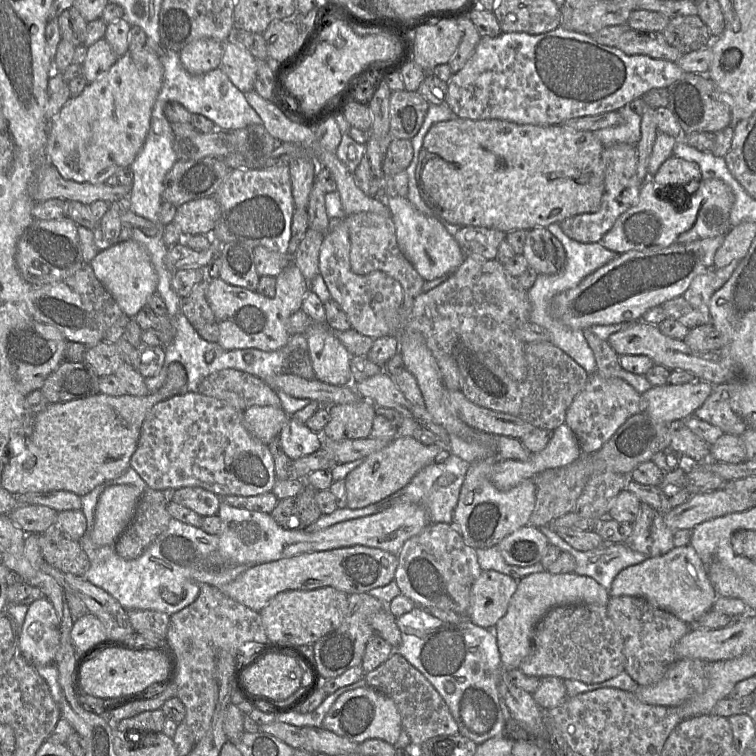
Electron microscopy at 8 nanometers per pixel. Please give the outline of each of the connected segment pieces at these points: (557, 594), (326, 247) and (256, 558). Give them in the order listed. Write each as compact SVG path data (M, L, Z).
M542 571L520 579L506 614L494 628L504 671L519 669L520 664L530 653L537 624L551 609L579 604L607 606L610 597L609 592L593 578L575 573L552 574Z
M344 219L336 221L325 234L319 256L319 270L332 299L345 311L354 330L373 339L392 335L385 320L385 315L398 311L404 300L401 284L382 271L359 275L352 271L350 265L349 228Z
M220 498L217 514L221 521L218 550L222 558L237 566L253 566L290 558L303 553L326 551L354 545L379 548L398 555L404 543L422 532L429 524L429 517L421 504L398 503L382 511L334 524L317 532L287 530L270 514L230 506Z

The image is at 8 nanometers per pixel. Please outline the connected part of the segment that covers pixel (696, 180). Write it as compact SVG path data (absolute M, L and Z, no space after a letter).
M671 156L662 163L658 171L651 178L656 184L658 194L664 198L665 192L673 188L680 187L677 190L672 190L670 194L678 195L679 202L683 201L682 192L694 190L701 182L700 166L694 161Z

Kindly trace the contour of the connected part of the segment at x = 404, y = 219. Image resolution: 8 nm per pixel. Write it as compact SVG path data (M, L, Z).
M388 197L385 203L390 209L395 228L398 246L407 260L426 281L438 279L454 273L465 261L466 254L453 235L435 217L419 211L407 197Z

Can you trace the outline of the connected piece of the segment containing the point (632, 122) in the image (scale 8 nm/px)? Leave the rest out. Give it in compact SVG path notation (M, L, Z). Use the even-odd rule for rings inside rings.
M627 105L618 111L622 115L621 124L591 132L604 147L618 143L637 145L641 138L642 115L634 113Z

